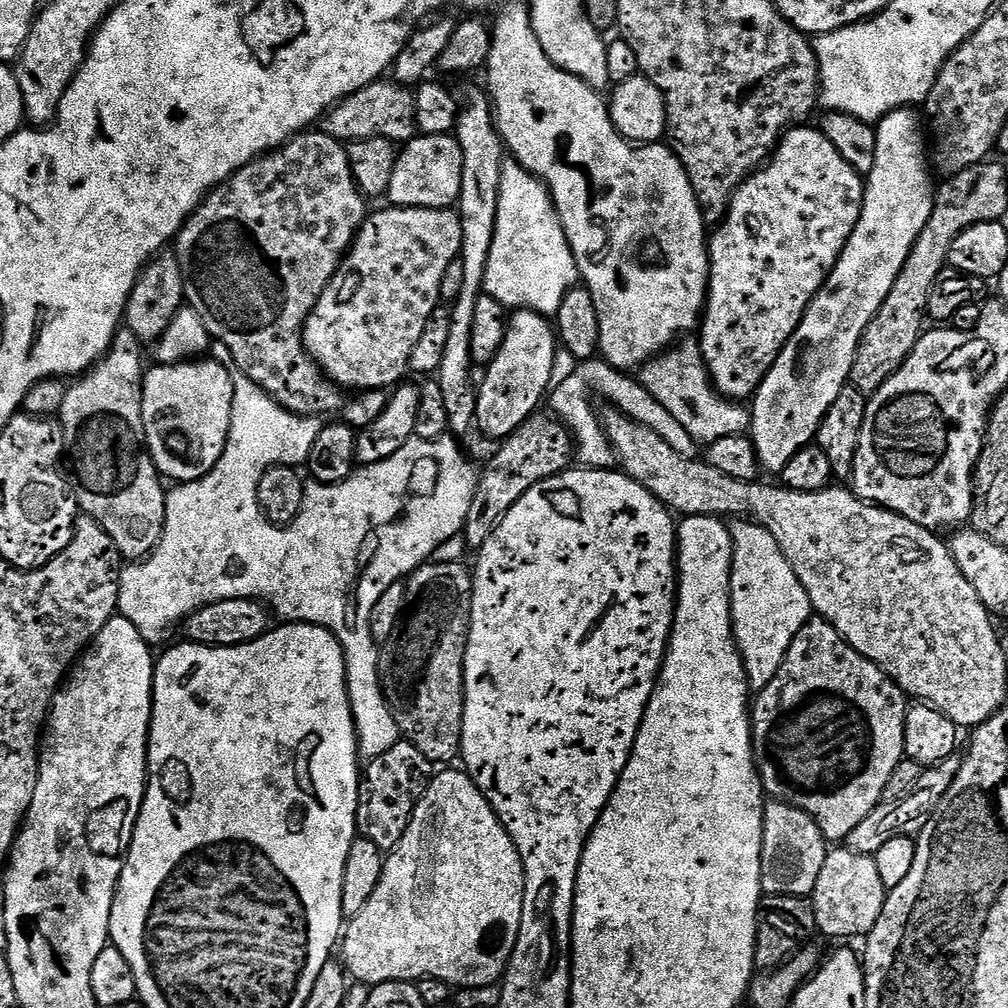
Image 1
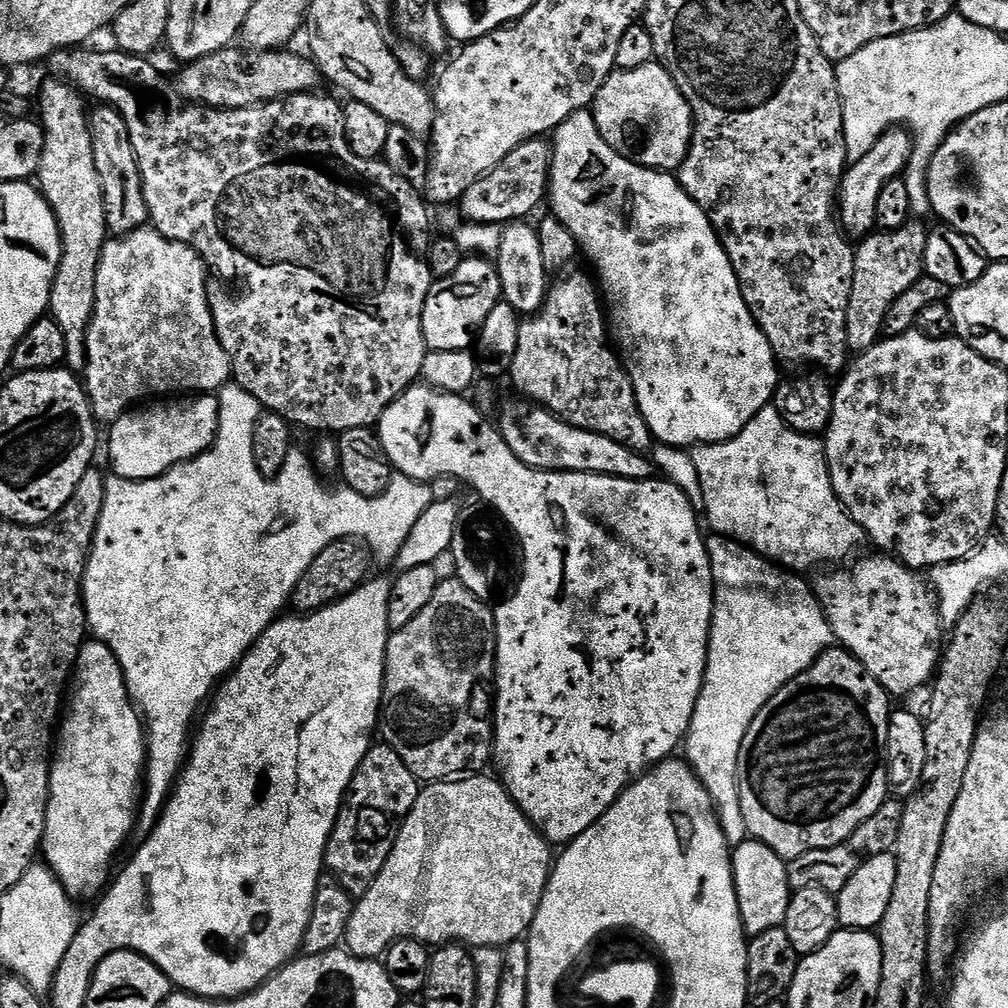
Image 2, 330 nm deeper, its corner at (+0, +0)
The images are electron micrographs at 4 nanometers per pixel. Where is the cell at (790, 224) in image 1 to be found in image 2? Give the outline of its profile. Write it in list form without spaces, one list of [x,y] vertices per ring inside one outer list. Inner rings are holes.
[[[903,127],[894,128],[881,136],[874,150],[866,154],[866,158],[855,161],[845,171],[838,193],[838,219],[849,237],[863,238],[872,235],[876,228],[878,194],[882,194],[882,186],[886,186],[886,182],[897,179],[903,173],[911,157],[912,133]]]

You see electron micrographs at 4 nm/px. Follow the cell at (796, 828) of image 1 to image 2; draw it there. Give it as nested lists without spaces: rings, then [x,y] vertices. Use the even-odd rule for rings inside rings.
[[[747,839],[731,849],[734,890],[738,894],[738,910],[749,937],[766,934],[766,930],[783,928],[786,910],[790,910],[793,889],[788,877],[788,861],[782,859],[770,846]]]

